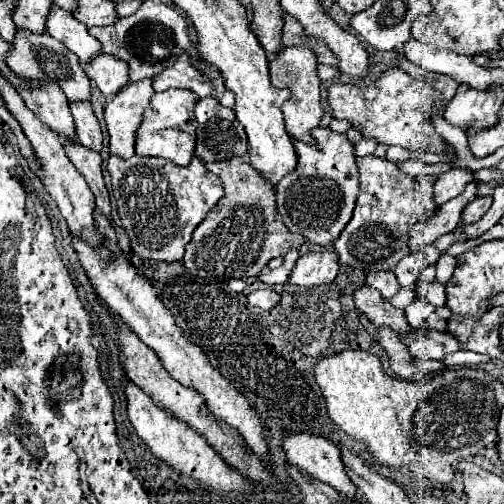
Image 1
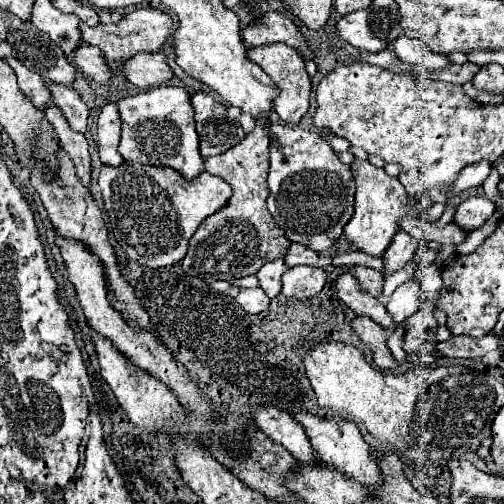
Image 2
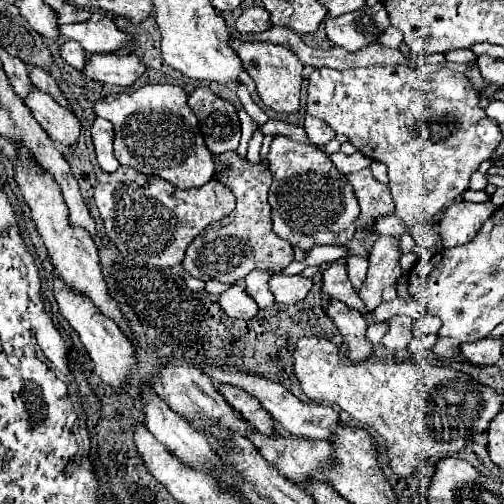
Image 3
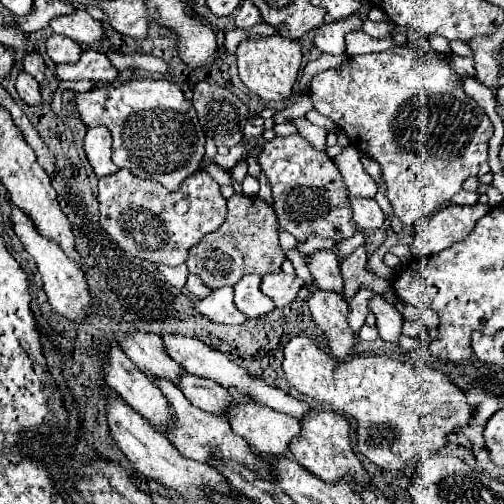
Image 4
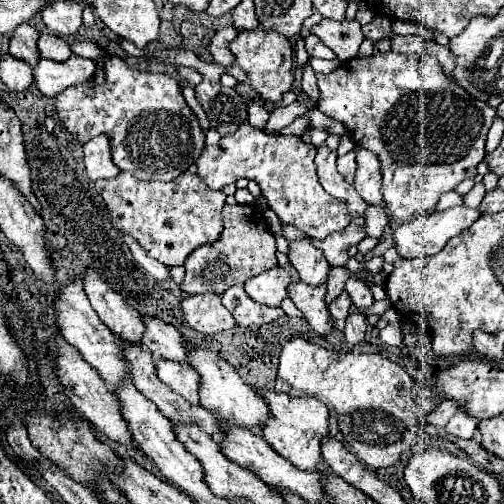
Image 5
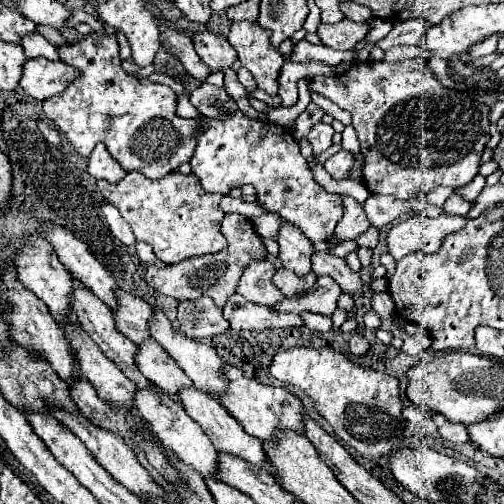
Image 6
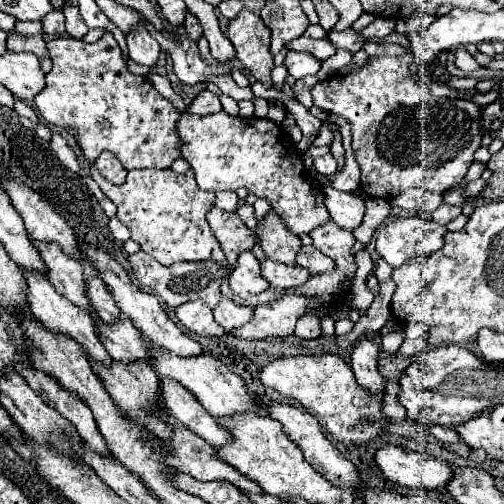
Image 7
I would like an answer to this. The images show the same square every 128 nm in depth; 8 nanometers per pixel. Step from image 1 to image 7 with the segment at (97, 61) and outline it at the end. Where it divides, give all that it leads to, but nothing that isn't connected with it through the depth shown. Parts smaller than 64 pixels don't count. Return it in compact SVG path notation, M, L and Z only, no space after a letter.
M8 34L8 50L10 52L34 52L40 60L40 68L42 72L50 72L52 70L52 62L48 56L48 48L42 36L16 36L16 34Z

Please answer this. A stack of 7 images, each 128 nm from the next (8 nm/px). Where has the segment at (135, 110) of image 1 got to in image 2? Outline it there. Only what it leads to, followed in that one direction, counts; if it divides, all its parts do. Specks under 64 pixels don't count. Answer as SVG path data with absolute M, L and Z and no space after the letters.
M114 102L106 104L98 116L98 154L102 164L120 166L124 160L118 154L116 146L120 142L120 112Z

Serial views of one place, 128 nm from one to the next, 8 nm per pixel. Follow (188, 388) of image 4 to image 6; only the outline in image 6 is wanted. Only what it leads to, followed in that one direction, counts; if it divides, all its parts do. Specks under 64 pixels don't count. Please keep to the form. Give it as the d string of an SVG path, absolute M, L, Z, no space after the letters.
M146 340L144 344L138 344L136 366L152 384L160 386L166 392L176 394L180 388L190 386L190 380L184 374L184 370L154 340Z

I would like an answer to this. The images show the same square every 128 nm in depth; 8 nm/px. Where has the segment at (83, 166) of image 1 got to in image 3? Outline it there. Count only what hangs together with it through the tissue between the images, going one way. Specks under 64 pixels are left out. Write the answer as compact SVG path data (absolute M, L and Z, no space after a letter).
M32 88L32 92L28 92L28 96L24 98L24 104L30 108L30 112L38 120L38 124L42 124L46 134L58 146L68 148L70 144L74 144L78 140L80 120L76 116L72 116L72 112L68 108L56 104L56 100L52 100L52 96L48 96L46 92Z

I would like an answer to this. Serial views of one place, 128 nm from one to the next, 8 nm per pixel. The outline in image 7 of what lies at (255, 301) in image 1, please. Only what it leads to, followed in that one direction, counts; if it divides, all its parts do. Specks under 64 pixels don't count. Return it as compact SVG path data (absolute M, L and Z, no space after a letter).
M202 300L180 304L176 308L176 316L190 332L198 336L222 336L224 334L224 328L216 324L212 310Z

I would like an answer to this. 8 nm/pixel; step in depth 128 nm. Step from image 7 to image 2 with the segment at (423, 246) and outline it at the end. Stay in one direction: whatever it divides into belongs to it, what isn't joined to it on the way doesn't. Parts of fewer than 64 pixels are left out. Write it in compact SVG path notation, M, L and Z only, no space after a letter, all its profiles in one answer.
M472 196L456 206L454 224L458 224L464 232L472 232L480 228L492 214L496 212L496 204L482 196Z

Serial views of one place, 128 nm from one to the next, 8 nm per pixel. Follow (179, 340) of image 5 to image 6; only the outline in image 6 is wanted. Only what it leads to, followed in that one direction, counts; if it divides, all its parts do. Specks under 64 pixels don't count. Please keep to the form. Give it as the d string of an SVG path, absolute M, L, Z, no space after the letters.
M122 288L116 290L116 300L120 304L120 308L116 308L114 312L116 328L120 328L120 332L124 332L124 336L128 336L136 344L148 340L148 318L152 316L150 304Z

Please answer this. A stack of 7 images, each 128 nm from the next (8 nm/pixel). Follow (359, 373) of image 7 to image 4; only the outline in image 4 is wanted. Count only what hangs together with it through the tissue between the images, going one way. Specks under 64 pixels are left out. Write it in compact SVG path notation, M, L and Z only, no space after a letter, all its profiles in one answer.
M362 288L350 302L348 302L348 326L352 326L352 332L358 334L364 318L368 314L368 300L374 296L370 288Z

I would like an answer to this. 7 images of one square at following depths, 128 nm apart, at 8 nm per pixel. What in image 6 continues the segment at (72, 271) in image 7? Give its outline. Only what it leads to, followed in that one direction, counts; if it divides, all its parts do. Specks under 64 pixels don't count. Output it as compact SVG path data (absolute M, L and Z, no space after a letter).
M74 280L72 284L76 284L76 292L72 292L72 296L76 298L76 318L80 320L82 328L92 336L92 340L100 346L100 350L102 350L112 362L116 362L116 366L118 366L134 384L138 384L140 388L144 388L144 384L152 384L152 382L146 380L146 378L140 374L140 370L136 368L136 364L134 364L136 344L116 330L114 318L112 318L112 310L110 310L98 296L92 296L92 294L88 292L88 288L84 288L80 282Z

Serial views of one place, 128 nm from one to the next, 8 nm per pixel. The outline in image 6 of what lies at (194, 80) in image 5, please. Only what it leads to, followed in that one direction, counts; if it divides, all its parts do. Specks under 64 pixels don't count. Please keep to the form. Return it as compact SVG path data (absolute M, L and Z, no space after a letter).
M196 32L192 36L196 54L212 68L218 70L222 66L230 66L237 58L237 53L225 36L212 32Z

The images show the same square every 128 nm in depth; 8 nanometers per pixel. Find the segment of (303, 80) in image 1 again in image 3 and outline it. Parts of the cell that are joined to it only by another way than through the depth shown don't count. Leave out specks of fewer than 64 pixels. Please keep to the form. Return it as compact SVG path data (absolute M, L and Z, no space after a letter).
M244 42L238 48L238 56L248 72L248 76L256 82L256 92L260 100L282 114L296 114L300 108L300 86L302 86L302 68L304 64L300 58L290 50L280 44L270 44L270 42Z

